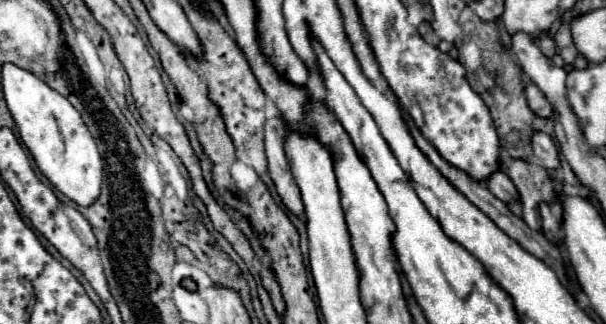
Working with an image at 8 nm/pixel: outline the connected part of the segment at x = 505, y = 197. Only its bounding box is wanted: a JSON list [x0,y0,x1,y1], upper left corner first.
[484,171,518,203]

